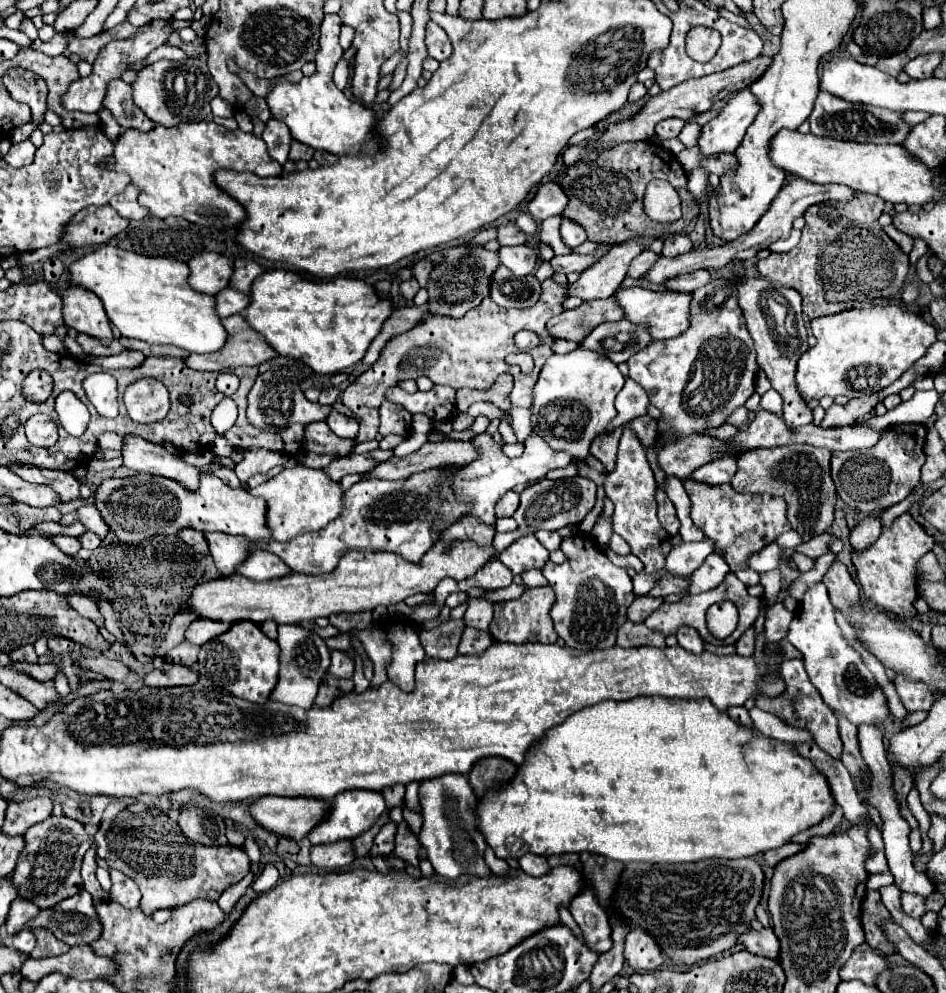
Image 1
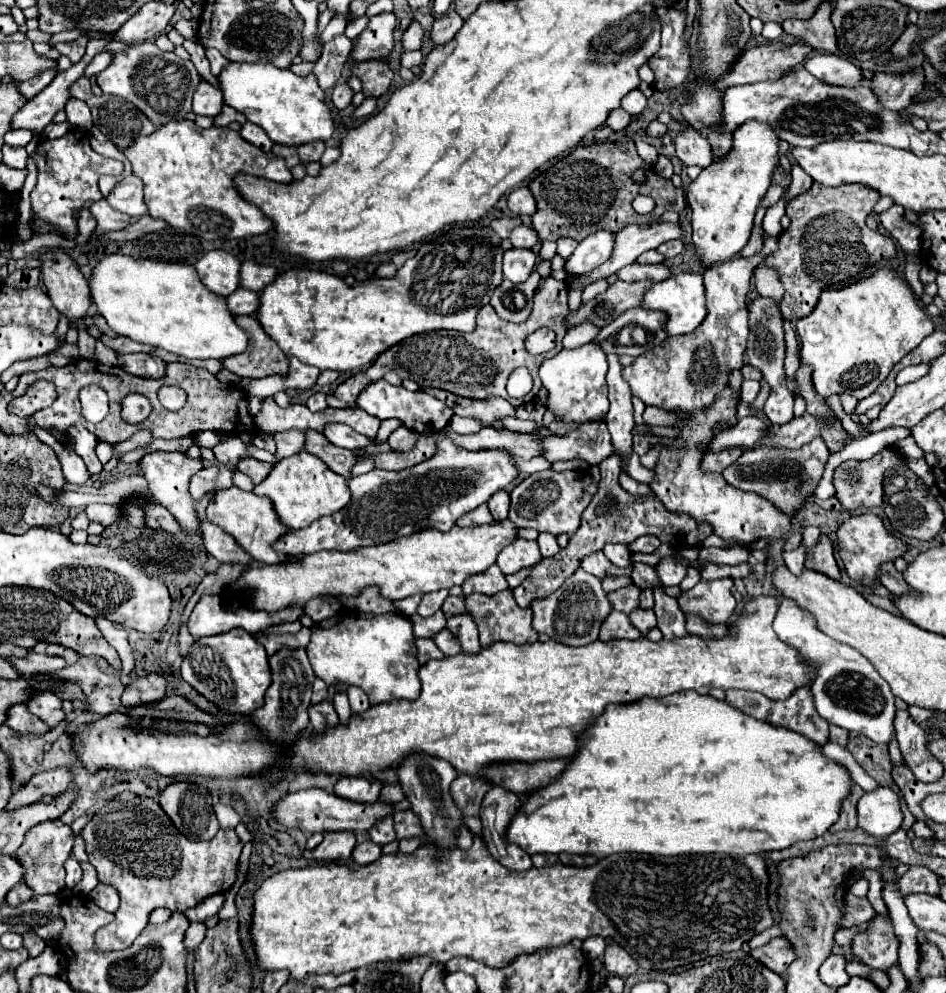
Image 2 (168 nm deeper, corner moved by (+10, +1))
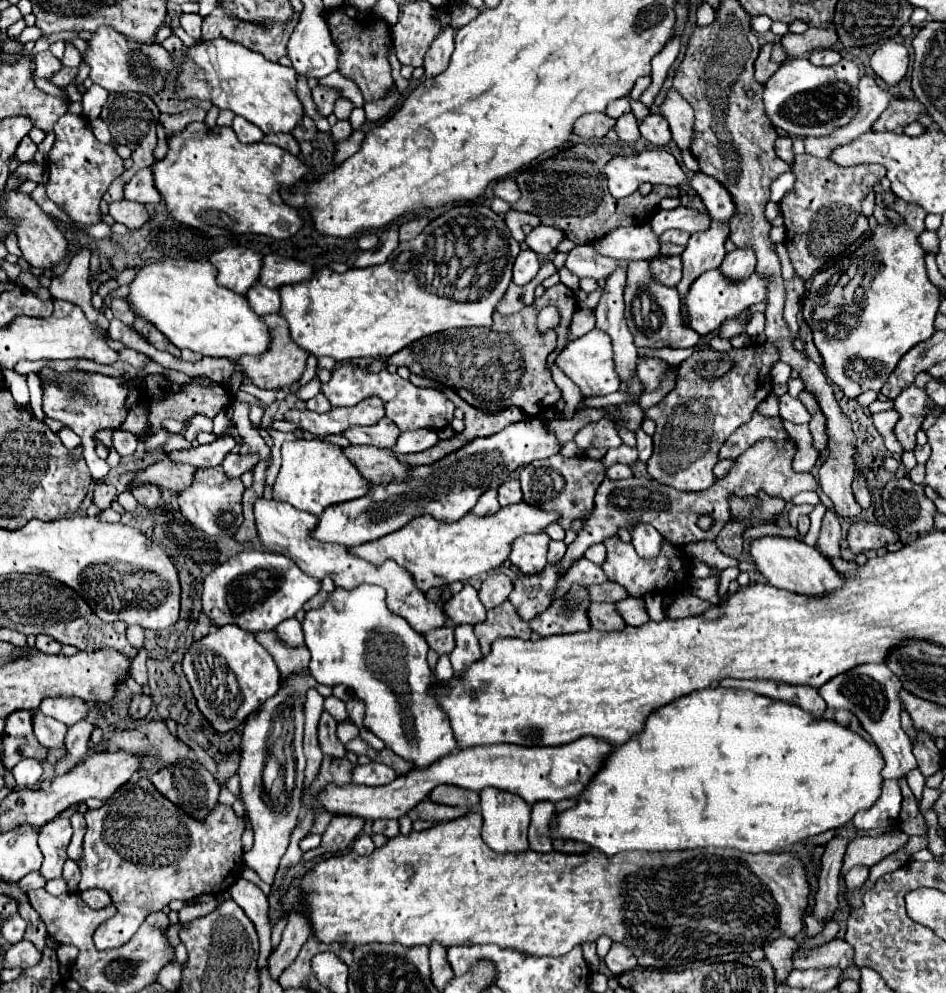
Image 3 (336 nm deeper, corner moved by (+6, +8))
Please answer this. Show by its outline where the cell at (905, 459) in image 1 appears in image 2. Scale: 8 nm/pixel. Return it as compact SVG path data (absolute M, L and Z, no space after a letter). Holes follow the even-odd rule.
M884 448L874 458L858 462L858 470L836 468L834 472L836 498L850 512L878 508L884 496L882 480L898 470L904 470L904 464L894 448Z

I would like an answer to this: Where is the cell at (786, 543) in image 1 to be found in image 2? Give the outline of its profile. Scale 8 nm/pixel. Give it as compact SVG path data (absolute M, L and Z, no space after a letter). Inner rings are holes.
M816 526L805 527L802 531L802 542L805 545L807 551L809 551L816 542L814 540L818 540L818 536L820 536L820 530Z

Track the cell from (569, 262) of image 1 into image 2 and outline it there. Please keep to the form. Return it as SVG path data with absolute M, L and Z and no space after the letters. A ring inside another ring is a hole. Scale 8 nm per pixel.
M598 230L578 244L574 254L566 262L566 272L574 276L586 274L588 270L594 270L600 264L604 264L610 258L612 250L614 250L614 234L610 234L608 230Z

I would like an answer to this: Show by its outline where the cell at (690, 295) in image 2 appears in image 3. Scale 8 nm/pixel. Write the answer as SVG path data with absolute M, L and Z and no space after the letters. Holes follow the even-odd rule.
M712 269L712 271L702 273L690 285L688 293L682 299L682 305L684 305L684 311L686 311L688 325L696 333L706 335L710 331L716 331L722 321L726 321L726 319L730 319L730 317L746 311L754 303L764 301L764 297L766 297L766 279L762 279L758 273L754 273L750 279L734 283L734 281L728 281L726 277L722 277L722 273L718 269Z

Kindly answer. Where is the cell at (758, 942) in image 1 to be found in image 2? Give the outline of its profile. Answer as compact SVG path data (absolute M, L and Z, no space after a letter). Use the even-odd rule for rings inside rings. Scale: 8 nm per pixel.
M774 938L770 940L770 944L756 948L750 952L750 956L754 956L758 962L766 964L772 972L784 976L790 962L794 962L796 954L794 954L794 946L790 946L790 942L786 942L786 938Z

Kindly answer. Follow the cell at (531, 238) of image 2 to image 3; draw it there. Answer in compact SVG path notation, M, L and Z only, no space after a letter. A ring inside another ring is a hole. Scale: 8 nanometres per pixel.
M536 225L532 227L532 231L526 235L526 245L538 253L538 255L550 255L556 251L556 245L564 239L562 231L558 231L556 227L548 227L548 225Z

